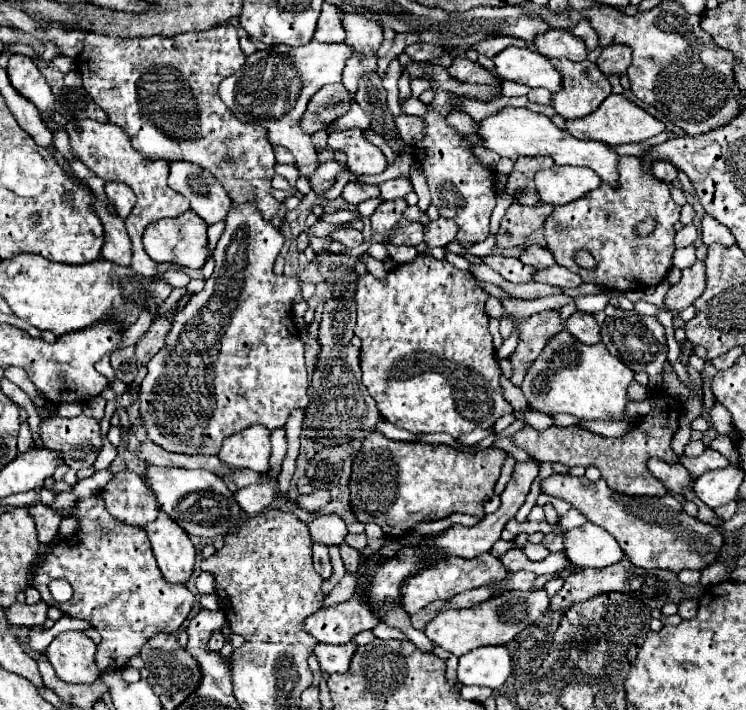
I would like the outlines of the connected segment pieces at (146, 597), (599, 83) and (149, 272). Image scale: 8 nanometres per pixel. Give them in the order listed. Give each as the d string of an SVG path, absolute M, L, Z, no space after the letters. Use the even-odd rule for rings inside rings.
M98 494L78 500L72 514L80 520L76 548L68 548L66 540L58 542L36 566L32 584L40 590L46 604L60 608L72 618L88 620L100 632L102 642L96 652L100 670L122 668L156 632L174 634L182 626L192 610L194 594L184 584L164 580L144 528L112 520ZM56 578L64 578L72 584L74 594L68 602L60 604L52 598L48 584Z
M552 60L564 76L562 90L552 94L552 108L566 120L592 114L612 92L608 78L590 60Z
M80 120L80 122L68 122L64 126L64 130L68 132L70 136L70 142L72 142L72 150L74 154L96 174L100 176L102 180L116 180L116 182L124 182L128 184L134 194L136 194L136 206L132 208L132 212L128 214L126 218L126 230L130 234L130 240L132 240L132 246L134 246L134 256L132 256L132 268L150 278L150 276L156 276L158 270L154 264L154 260L150 260L142 248L142 232L144 228L154 222L154 220L160 220L160 218L174 218L182 212L188 210L188 200L184 200L184 196L180 196L178 192L170 190L168 186L168 162L166 160L148 160L148 158L142 158L130 144L128 136L124 134L122 128L114 126L112 122L96 122L96 120Z

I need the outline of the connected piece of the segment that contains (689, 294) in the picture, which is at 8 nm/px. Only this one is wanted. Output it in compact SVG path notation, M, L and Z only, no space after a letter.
M696 260L690 268L682 270L682 278L678 284L674 284L670 288L670 292L666 294L666 308L680 312L684 308L688 308L706 288L706 266L702 260Z

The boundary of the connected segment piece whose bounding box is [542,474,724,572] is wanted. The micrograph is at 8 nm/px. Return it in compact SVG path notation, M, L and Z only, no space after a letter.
M552 474L550 478L546 478L542 482L542 492L554 498L568 500L590 522L608 530L624 550L626 558L642 568L664 568L672 572L684 569L702 570L700 568L716 562L716 556L724 544L724 536L718 528L704 528L704 522L688 516L682 504L672 494L660 498L628 498L610 490L604 480L590 482L588 478L572 478L568 474Z

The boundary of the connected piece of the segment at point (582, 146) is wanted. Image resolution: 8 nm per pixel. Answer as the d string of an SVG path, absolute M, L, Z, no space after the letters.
M506 106L502 110L494 112L492 116L486 116L474 124L476 124L476 134L484 142L484 148L488 148L500 156L508 156L512 160L516 160L518 156L550 156L556 164L586 166L586 168L594 170L608 184L618 182L618 172L616 172L618 154L616 152L612 152L602 142L578 140L578 138L570 136L566 130L556 128L548 116L542 116L528 108Z

